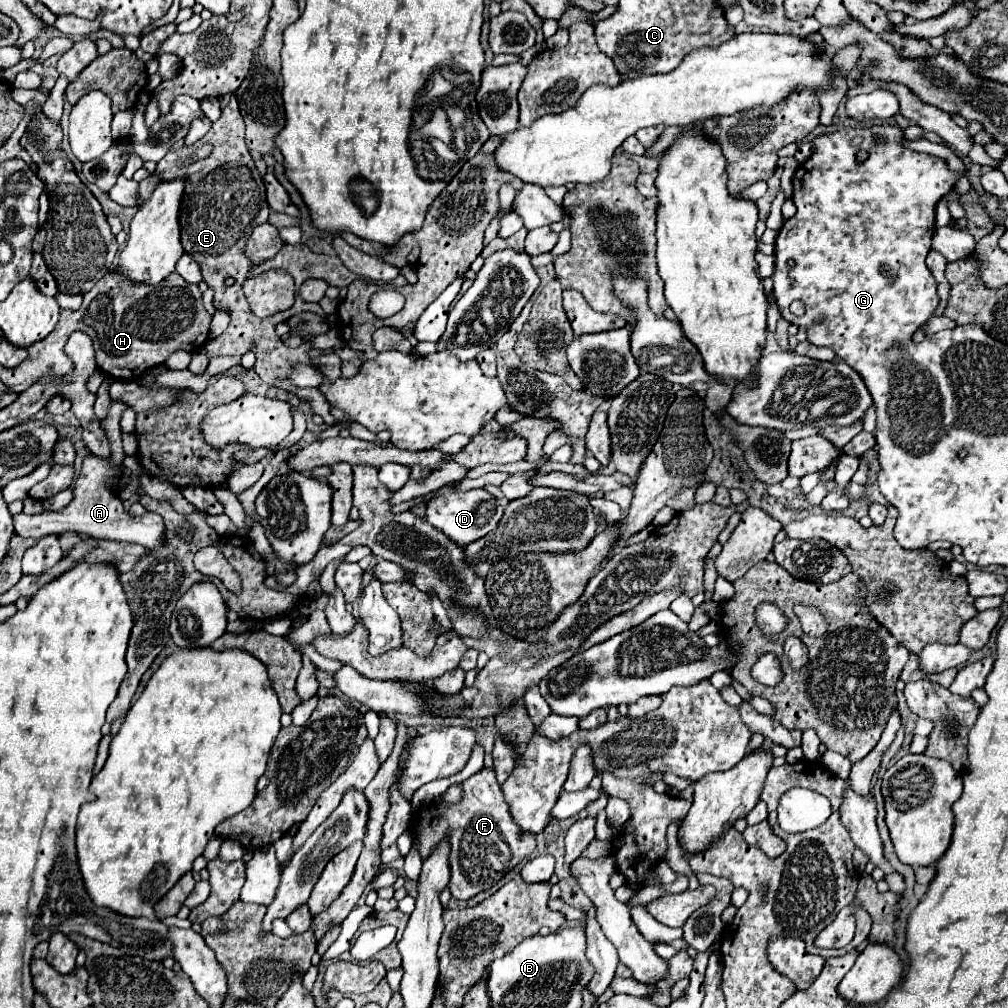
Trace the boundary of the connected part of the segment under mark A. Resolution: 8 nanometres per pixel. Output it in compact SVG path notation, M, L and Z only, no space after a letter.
M113 401L111 403L111 411L109 417L105 421L101 421L109 441L111 441L111 459L99 459L95 455L85 457L83 461L83 469L81 475L77 477L77 485L75 485L75 499L61 511L51 513L51 511L43 511L41 515L27 515L27 513L19 513L13 515L13 525L15 525L15 533L19 537L33 537L33 539L41 539L45 535L61 535L65 531L75 531L81 535L89 535L95 539L109 539L109 541L127 541L127 543L139 543L143 547L159 547L163 543L163 517L153 515L153 513L145 513L141 517L129 517L123 511L123 505L119 501L119 497L109 489L109 481L113 479L113 467L123 463L125 451L121 447L121 431L119 431L119 417L121 413L127 409L125 403L121 401Z

